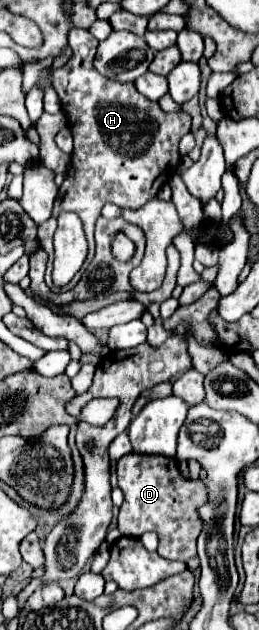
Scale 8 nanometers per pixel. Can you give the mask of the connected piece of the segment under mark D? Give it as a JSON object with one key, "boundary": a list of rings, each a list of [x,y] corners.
{"boundary":[[[129,453],[117,461],[117,477],[119,487],[125,493],[125,501],[119,509],[119,531],[127,537],[141,537],[145,531],[155,531],[159,535],[157,553],[169,561],[189,561],[197,555],[195,543],[203,529],[203,521],[199,521],[199,507],[207,503],[207,489],[201,481],[191,481],[179,473],[179,465],[173,457],[163,455],[141,455]]]}

